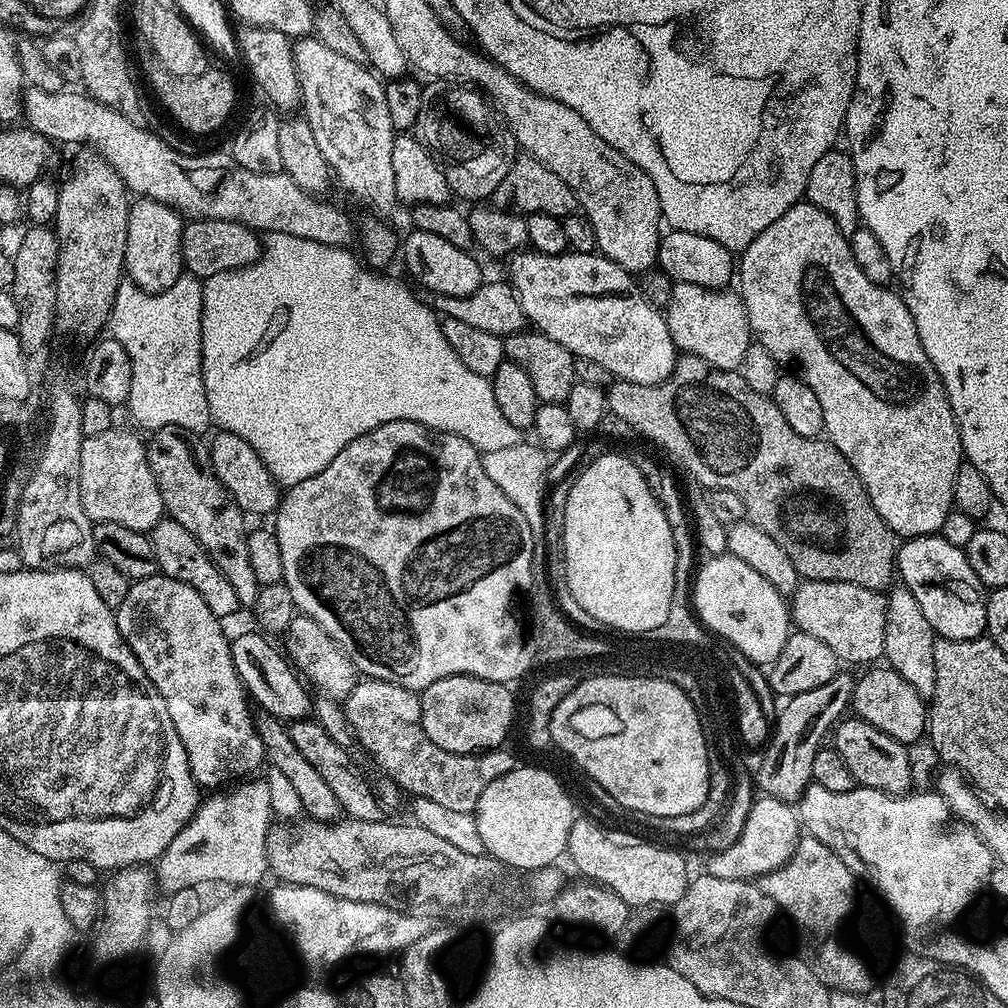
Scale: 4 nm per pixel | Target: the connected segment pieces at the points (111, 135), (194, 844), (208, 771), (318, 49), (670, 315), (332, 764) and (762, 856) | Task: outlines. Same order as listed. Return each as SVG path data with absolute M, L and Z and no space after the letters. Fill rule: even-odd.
M28 86L23 93L22 116L27 127L33 128L38 134L42 134L57 145L84 144L80 146L87 146L94 150L106 163L114 166L114 170L122 178L129 193L145 200L162 202L176 209L181 217L198 220L229 220L244 224L260 234L273 232L290 234L294 238L306 238L310 242L322 242L326 246L339 248L351 245L352 232L354 240L354 224L352 228L351 218L342 209L326 204L326 200L319 196L311 196L284 171L274 174L254 174L254 170L246 170L246 166L238 166L238 162L234 162L230 154L224 153L223 156L220 152L212 152L209 156L178 154L178 150L171 148L163 135L160 137L147 132L147 127L130 122L130 118L118 114L118 110L98 103L93 96L83 90L51 92Z
M260 778L251 780L228 792L211 793L201 801L190 822L174 836L156 862L155 880L161 893L171 896L178 890L200 888L210 882L253 887L267 875L266 838L274 815L266 782Z
M158 572L154 576L133 581L125 601L115 609L115 613L116 625L123 640L166 702L174 730L178 730L178 738L182 738L182 746L186 746L190 770L201 789L216 790L224 786L222 784L227 780L236 782L247 777L247 772L259 773L265 763L264 747L262 738L256 733L253 705L236 673L231 641L222 630L223 623L202 596L192 586Z
M312 34L297 39L292 53L300 82L302 116L314 130L318 150L322 150L333 177L372 211L369 213L384 214L380 212L397 207L390 154L394 154L398 133L390 122L390 110L386 110L381 77L371 67L350 62L350 58L330 50Z
M673 283L670 302L663 309L663 314L677 349L689 356L702 358L712 368L727 372L739 369L746 350L754 342L744 301L732 290Z
M314 718L291 721L287 725L287 730L294 746L298 746L298 751L306 757L310 766L314 766L314 770L322 774L322 779L330 786L330 790L334 790L345 817L352 820L381 819L380 797L377 791L368 785L368 780L360 773L359 766L352 761L353 753L349 749L338 746L338 742L334 742L334 738L330 738L330 734L326 734L326 730L322 730L322 726Z
M763 794L757 797L748 808L748 817L745 818L736 841L726 845L721 852L716 852L709 858L707 875L714 878L755 881L781 868L794 854L796 843L800 841L802 835L797 809L787 800L779 800Z

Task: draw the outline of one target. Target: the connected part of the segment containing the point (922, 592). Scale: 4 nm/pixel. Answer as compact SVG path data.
M939 534L905 539L896 549L896 571L903 587L918 598L926 622L937 637L946 640L973 640L985 635L988 627L988 598L984 584L976 577L964 549L950 546Z

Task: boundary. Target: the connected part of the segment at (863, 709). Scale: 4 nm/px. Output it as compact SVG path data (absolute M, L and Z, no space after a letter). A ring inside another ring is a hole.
M872 666L865 672L868 673L856 680L852 691L851 711L900 744L912 746L919 736L925 735L928 727L929 705L925 697L920 696L918 690L914 690L914 686L910 686L910 682L892 668Z

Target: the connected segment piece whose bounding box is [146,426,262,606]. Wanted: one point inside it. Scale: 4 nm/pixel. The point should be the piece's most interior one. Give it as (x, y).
(182, 465)

